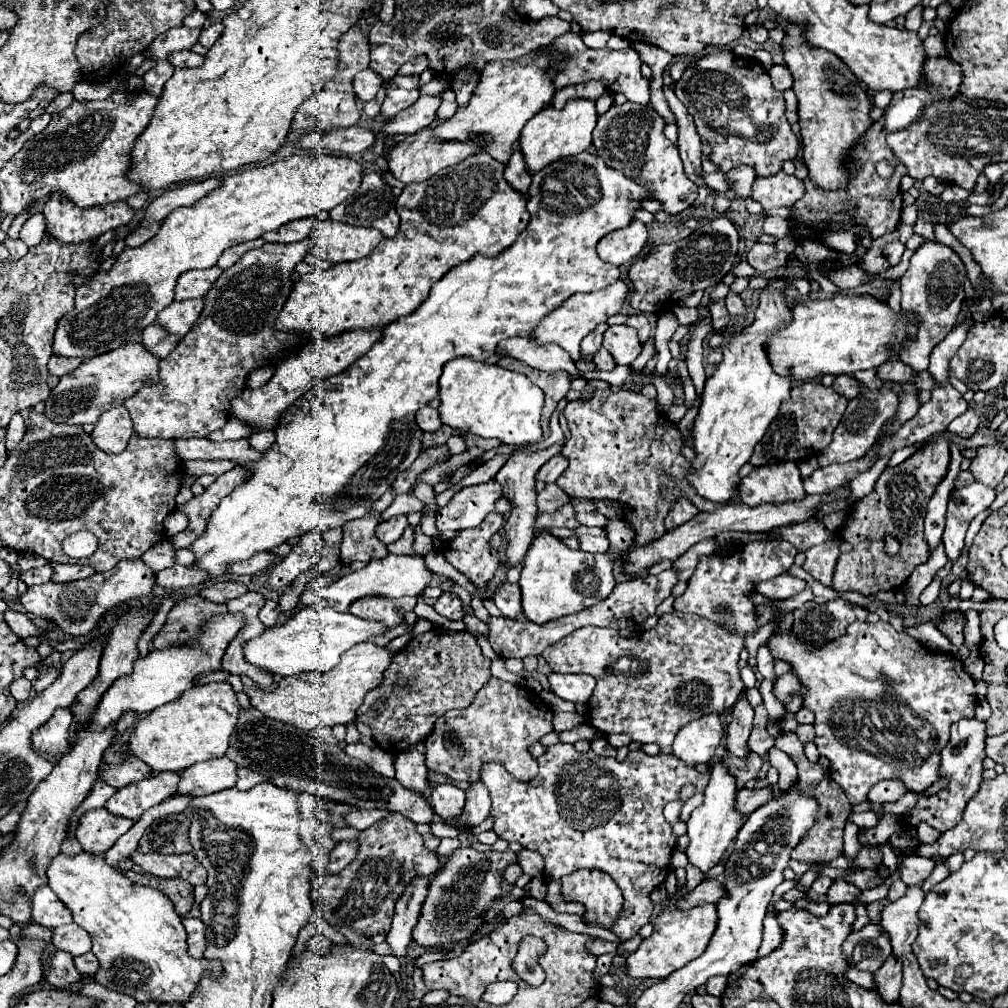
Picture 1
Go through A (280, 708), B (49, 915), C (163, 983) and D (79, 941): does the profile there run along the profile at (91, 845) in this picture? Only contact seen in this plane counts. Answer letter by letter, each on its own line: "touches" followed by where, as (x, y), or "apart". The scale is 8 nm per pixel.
A: apart
B: apart
C: touches (92, 853)
D: apart

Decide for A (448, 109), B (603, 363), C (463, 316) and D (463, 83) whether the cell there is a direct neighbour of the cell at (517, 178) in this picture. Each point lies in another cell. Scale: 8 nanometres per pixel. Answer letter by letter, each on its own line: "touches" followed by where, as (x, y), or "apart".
A: apart
B: apart
C: touches (530, 183)
D: apart

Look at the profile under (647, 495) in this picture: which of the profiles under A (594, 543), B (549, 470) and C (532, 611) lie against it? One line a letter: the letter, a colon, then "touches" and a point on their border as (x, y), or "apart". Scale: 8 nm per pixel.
A: apart
B: touches (565, 468)
C: touches (633, 529)

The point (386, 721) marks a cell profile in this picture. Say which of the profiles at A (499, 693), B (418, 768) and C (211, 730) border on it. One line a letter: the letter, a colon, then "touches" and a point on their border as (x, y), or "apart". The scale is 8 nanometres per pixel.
A: touches (458, 708)
B: touches (409, 747)
C: apart

